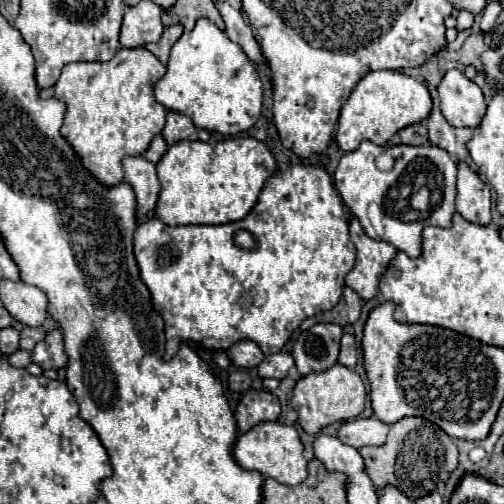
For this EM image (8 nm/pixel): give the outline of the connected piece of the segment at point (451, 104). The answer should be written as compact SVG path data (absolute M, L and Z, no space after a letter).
M448 70L438 86L440 108L444 118L458 128L480 126L486 114L482 90L460 70Z

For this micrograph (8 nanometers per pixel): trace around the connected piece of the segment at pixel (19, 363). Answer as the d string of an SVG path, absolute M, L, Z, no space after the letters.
M18 350L18 352L14 352L14 354L8 356L8 362L10 362L12 366L16 366L16 368L26 368L26 366L30 364L30 352Z

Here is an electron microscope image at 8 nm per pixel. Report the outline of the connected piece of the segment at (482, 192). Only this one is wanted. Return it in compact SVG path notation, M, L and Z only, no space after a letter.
M458 162L458 194L456 194L456 210L474 224L490 224L490 186L478 178L476 172L468 168L466 162Z

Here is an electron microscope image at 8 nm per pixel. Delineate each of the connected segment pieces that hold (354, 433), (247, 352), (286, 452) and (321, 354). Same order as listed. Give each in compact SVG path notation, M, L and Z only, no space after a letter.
M376 416L372 418L356 418L356 420L346 420L338 428L338 438L354 448L362 446L382 446L388 434L388 424L380 422Z
M242 340L242 342L236 342L234 346L230 346L226 350L228 358L232 360L232 364L236 368L254 368L258 366L258 362L262 362L264 354L260 350L260 346L252 340Z
M260 422L248 432L238 434L234 446L232 446L232 456L238 466L246 470L256 470L266 478L274 478L280 484L286 486L296 486L306 480L306 458L304 458L304 448L300 442L300 436L294 426L286 426L280 422Z
M320 322L298 334L292 344L292 358L300 376L328 370L338 362L342 328L338 324Z

